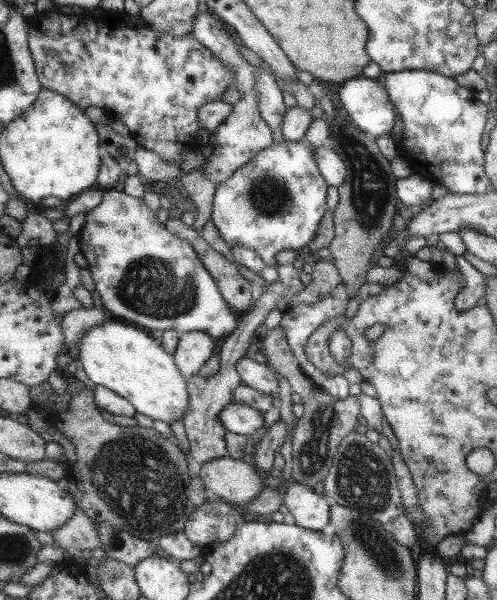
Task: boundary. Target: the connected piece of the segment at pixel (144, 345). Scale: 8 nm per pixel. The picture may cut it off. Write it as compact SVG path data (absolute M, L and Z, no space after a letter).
M114 317L92 326L78 340L79 363L88 377L114 390L131 404L135 412L165 424L181 421L188 410L187 381L180 374L172 355L155 344L147 333L121 324Z

